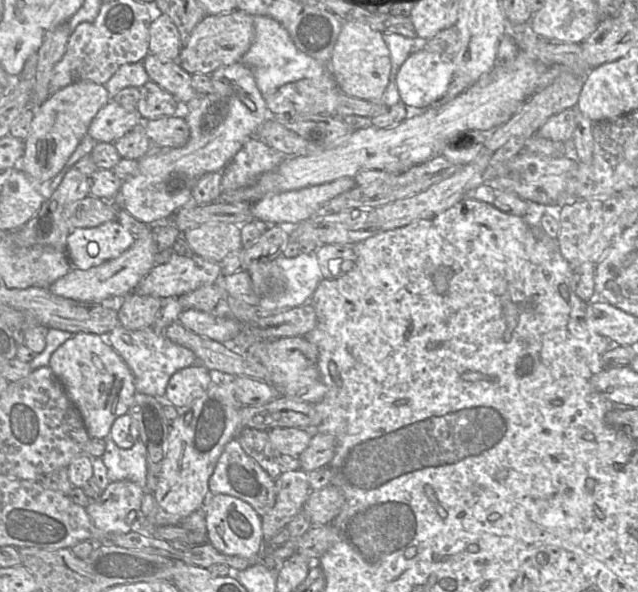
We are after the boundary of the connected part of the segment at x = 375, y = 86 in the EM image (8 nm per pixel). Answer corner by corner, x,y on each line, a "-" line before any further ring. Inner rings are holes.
360,21
344,22
327,70
343,94
369,102
380,102
391,72
390,52
382,33

